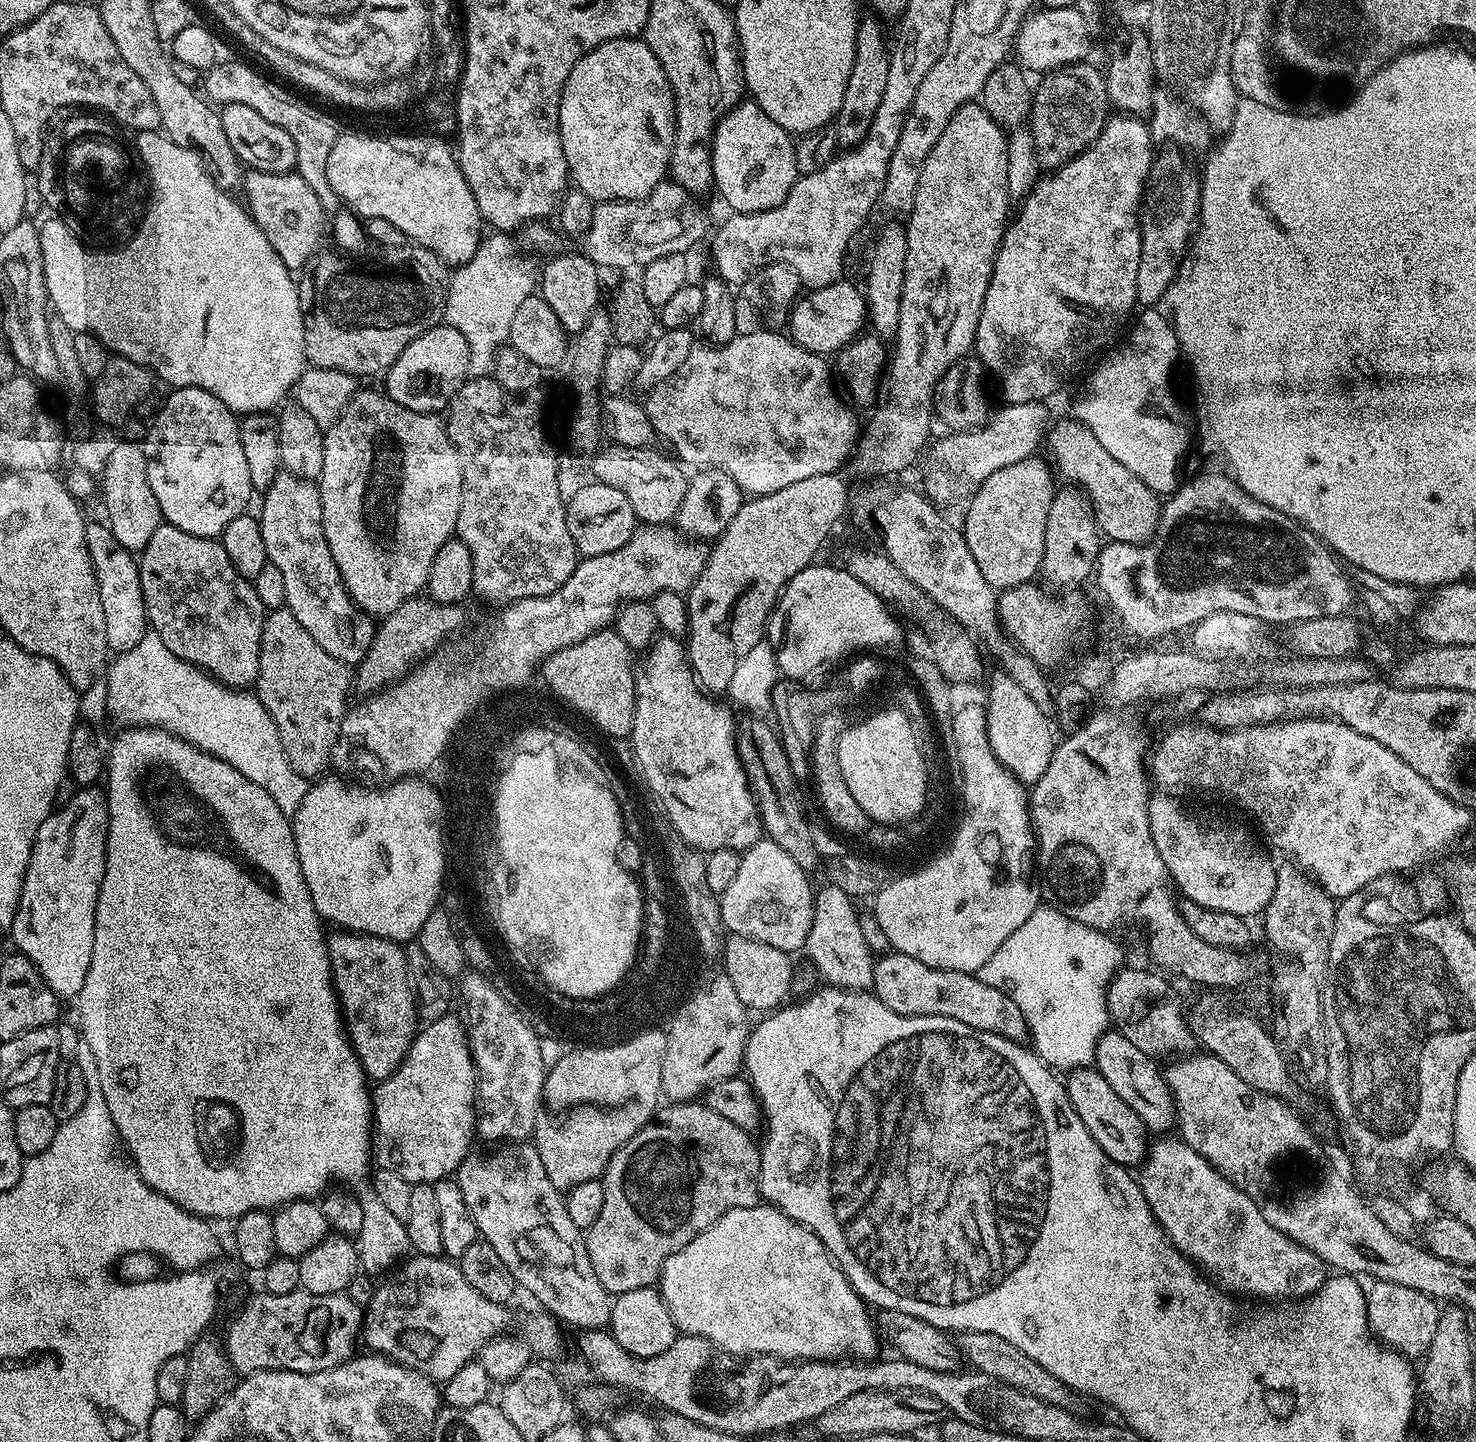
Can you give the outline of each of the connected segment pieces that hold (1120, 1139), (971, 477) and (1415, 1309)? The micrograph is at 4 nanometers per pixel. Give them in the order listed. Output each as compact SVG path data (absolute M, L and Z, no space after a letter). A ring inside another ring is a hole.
M1094 1066L1073 1068L1067 1073L1067 1076L1066 1087L1070 1106L1074 1106L1078 1118L1082 1118L1082 1126L1090 1130L1090 1138L1098 1142L1100 1149L1115 1164L1139 1165L1148 1155L1150 1143L1150 1133L1145 1128L1142 1118L1138 1118L1138 1114L1134 1114L1134 1110L1130 1110L1130 1106L1126 1106L1126 1102L1122 1102L1118 1094L1114 1094L1110 1082L1106 1082L1106 1078L1102 1078L1102 1074Z
M1043 401L1034 403L1005 403L981 428L968 432L950 432L946 437L929 445L924 463L925 495L933 503L950 502L970 490L978 488L990 474L1015 462L1024 461L1035 455L1047 437L1052 417L1048 404ZM1040 446L1040 449L1038 449Z
M1378 1280L1371 1286L1373 1288L1369 1287L1366 1295L1368 1325L1372 1327L1372 1335L1391 1351L1399 1352L1402 1356L1423 1357L1440 1321L1441 1309L1437 1301L1431 1296L1422 1294L1422 1290L1412 1290L1410 1286L1400 1286L1398 1282Z

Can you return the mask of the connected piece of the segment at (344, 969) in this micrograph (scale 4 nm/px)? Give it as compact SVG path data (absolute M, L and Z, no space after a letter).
M336 930L327 937L328 957L332 967L332 984L344 1018L348 1040L369 1081L390 1078L406 1058L412 1039L418 1031L416 1015L416 989L412 986L413 973L408 966L408 953L397 941L371 936L365 932Z

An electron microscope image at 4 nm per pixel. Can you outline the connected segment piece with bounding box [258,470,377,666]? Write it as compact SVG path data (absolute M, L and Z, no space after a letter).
M280 471L269 488L263 489L264 505L258 511L262 538L266 541L266 554L269 564L282 570L282 578L286 581L286 607L293 612L298 622L306 628L323 650L338 658L347 666L359 664L366 655L376 637L377 625L367 612L360 611L350 598L346 586L340 577L338 566L330 554L330 546L326 542L326 534L322 526L322 498L319 487L313 481L303 480L293 472Z

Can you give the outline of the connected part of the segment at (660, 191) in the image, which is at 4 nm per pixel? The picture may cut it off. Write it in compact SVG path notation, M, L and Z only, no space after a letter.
M671 178L660 181L650 194L646 194L637 200L605 200L597 203L593 210L593 221L590 228L582 237L583 255L588 256L596 264L597 268L636 268L642 270L654 258L662 258L670 254L688 254L691 248L708 232L708 212L699 204L693 193L687 192L681 184Z

